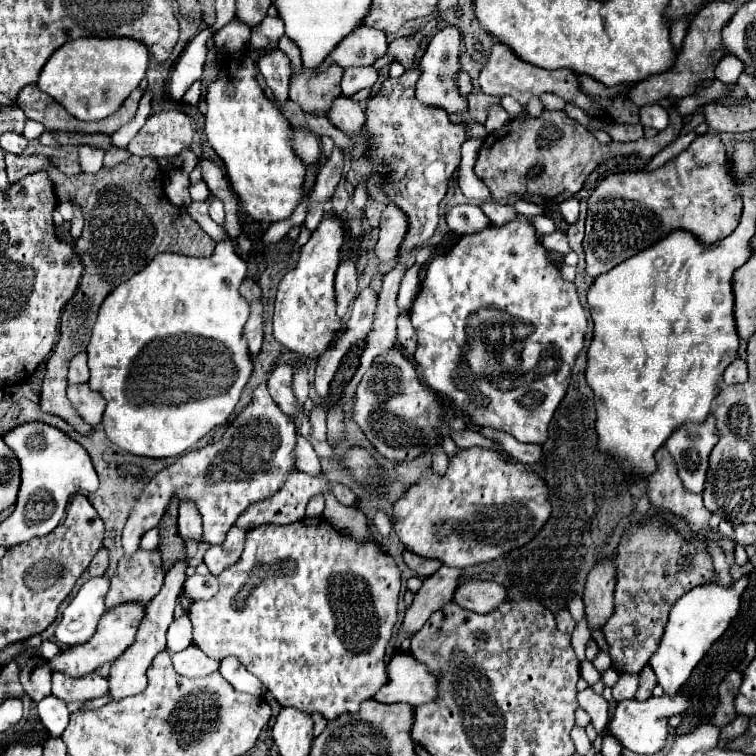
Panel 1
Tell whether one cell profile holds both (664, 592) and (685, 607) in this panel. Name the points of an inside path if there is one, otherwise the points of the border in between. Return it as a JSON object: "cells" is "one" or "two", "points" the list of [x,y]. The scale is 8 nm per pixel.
{"cells":"two","points":[[648,664],[651,655],[655,654],[663,640],[671,607],[687,591],[710,582]]}

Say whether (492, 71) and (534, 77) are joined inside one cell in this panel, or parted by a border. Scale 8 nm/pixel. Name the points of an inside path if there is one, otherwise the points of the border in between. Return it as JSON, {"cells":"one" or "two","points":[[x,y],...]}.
{"cells":"one","points":[[511,80]]}

